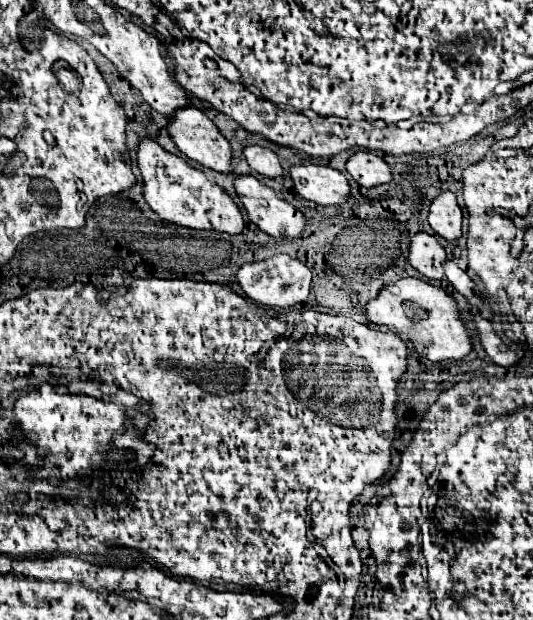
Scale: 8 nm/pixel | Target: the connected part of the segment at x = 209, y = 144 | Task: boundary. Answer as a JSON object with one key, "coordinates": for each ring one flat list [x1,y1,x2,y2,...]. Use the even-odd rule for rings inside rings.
{"coordinates":[[186,107,186,109,178,109,178,113,174,113,174,117,168,117,168,127,166,127,168,135,172,137,172,141,176,143,176,147,182,151,184,157,200,163,202,167,210,167,222,173,230,173,232,165,230,165,230,143,224,139,224,135,218,131,218,127,196,107]]}

